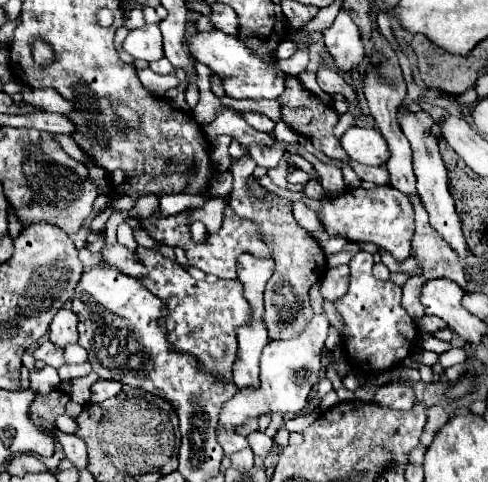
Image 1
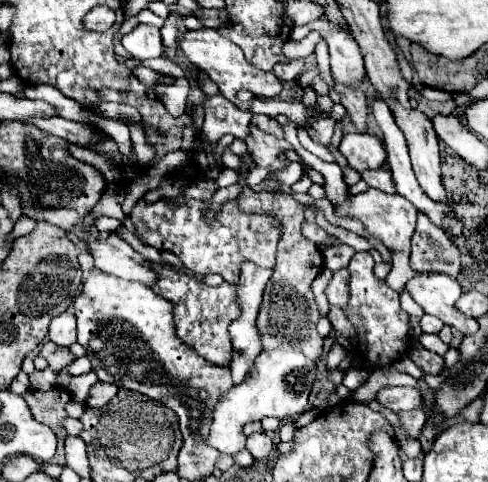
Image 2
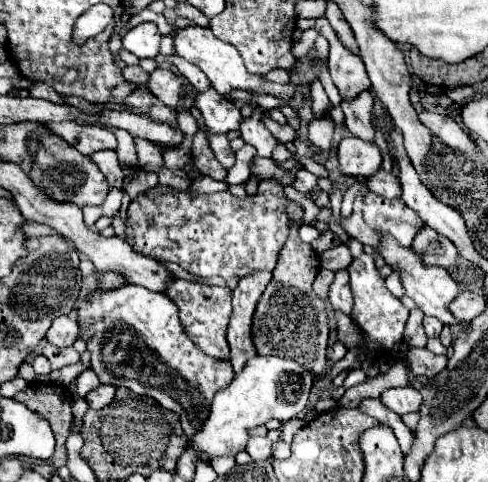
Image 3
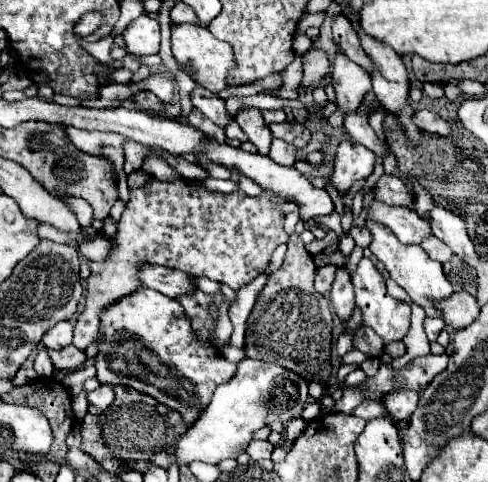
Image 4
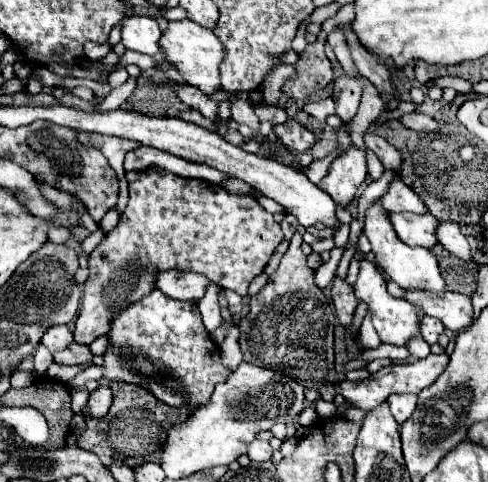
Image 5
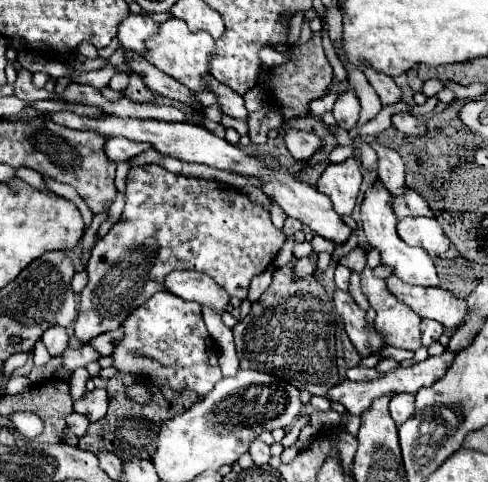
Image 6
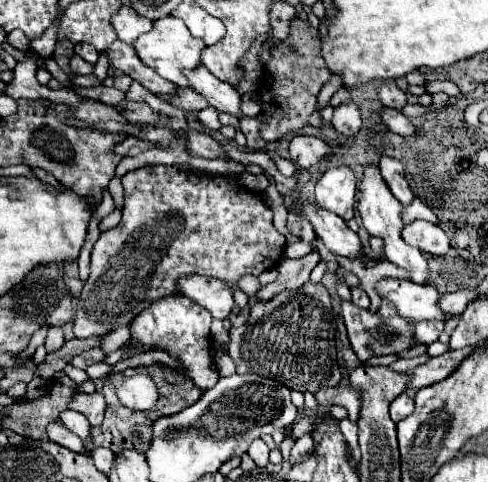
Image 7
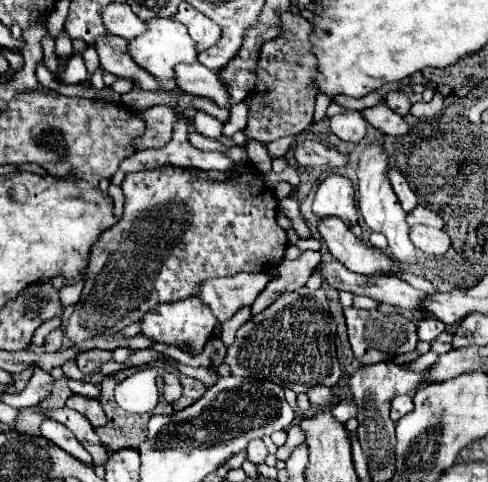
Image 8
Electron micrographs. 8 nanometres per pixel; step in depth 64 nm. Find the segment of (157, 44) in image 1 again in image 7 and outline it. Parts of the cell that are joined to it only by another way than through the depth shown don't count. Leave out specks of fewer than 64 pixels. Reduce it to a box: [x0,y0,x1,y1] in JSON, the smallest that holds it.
[110,6,152,44]

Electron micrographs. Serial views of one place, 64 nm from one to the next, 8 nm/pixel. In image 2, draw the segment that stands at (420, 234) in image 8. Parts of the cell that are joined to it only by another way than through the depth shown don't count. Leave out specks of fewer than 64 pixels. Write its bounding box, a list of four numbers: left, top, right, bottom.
[336,188,416,292]

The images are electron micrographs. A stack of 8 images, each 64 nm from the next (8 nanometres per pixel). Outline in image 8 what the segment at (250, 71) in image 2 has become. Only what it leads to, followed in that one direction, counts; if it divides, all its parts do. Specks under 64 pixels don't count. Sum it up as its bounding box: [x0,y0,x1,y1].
[128,18,198,80]

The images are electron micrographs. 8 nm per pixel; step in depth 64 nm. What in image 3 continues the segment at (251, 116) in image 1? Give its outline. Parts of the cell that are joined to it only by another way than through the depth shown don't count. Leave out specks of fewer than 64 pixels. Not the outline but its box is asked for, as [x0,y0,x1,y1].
[264,116,298,142]

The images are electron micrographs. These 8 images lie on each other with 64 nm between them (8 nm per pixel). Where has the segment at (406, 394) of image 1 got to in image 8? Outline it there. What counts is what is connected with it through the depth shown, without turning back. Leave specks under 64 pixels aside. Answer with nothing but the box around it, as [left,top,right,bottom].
[390,394,414,422]

